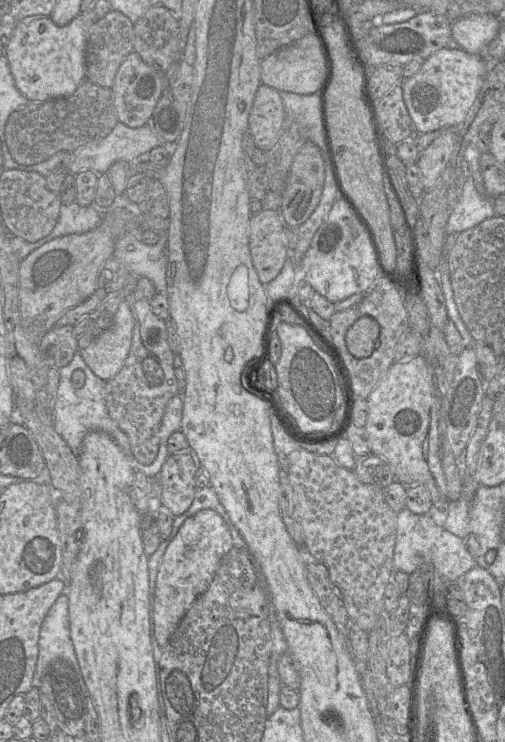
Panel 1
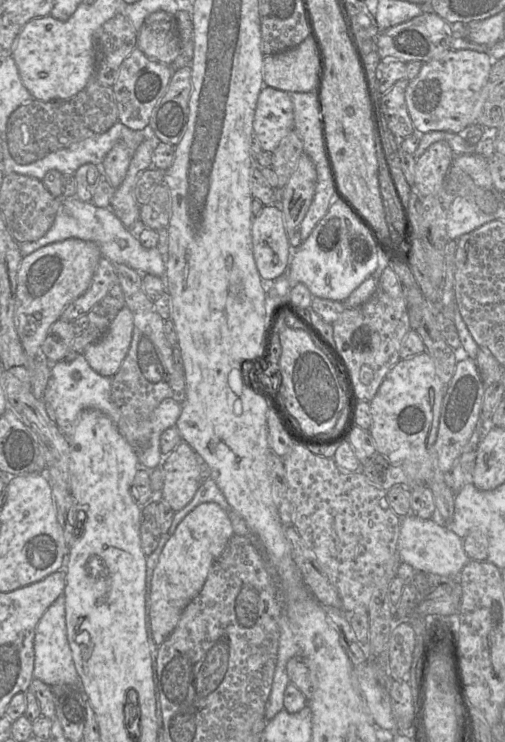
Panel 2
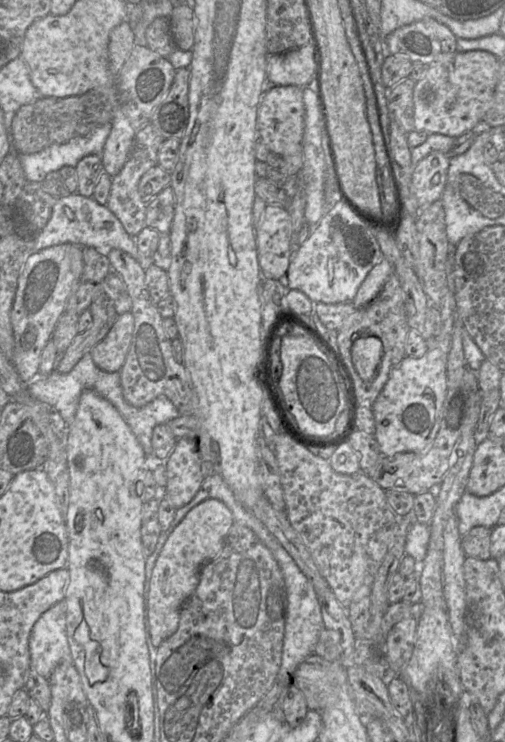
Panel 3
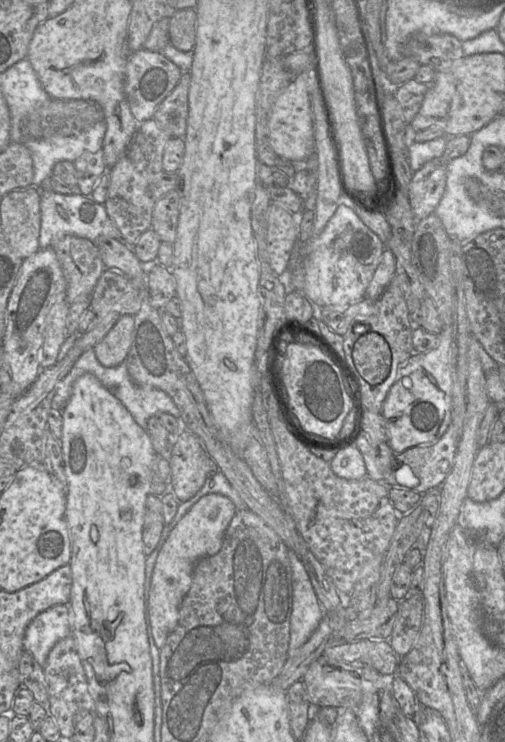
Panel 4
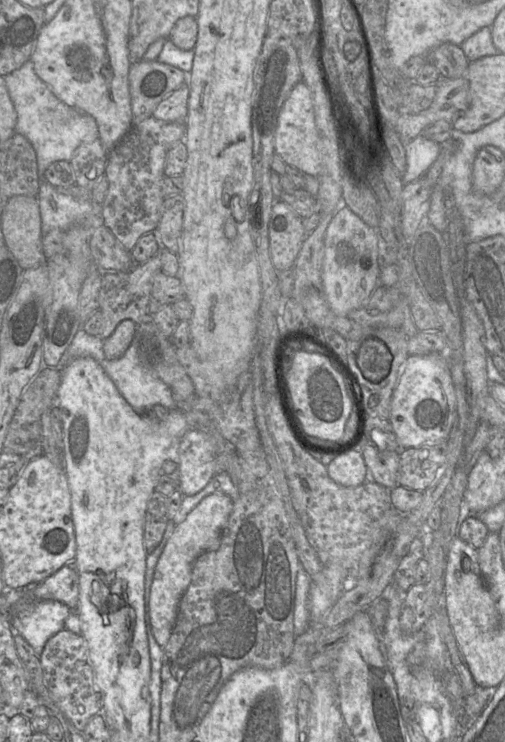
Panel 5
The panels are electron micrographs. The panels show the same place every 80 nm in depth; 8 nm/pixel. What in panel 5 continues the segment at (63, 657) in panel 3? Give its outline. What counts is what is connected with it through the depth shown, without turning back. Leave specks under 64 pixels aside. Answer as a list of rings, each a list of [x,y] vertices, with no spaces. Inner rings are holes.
[[[30,588],[21,592],[21,599],[8,608],[11,627],[19,633],[40,656],[49,638],[64,629],[64,622],[73,612],[56,600],[27,601]]]

